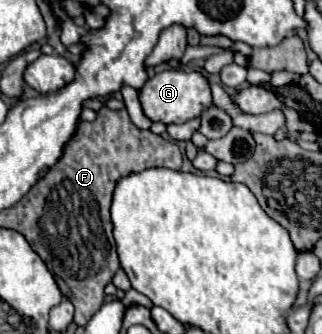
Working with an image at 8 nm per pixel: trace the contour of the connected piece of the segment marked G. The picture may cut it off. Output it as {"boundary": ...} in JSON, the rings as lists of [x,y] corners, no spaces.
{"boundary":[[[170,69],[170,71],[162,71],[156,73],[152,79],[146,81],[144,89],[138,93],[140,95],[140,103],[144,109],[144,115],[150,121],[162,121],[162,123],[184,123],[188,119],[198,117],[204,109],[208,109],[212,103],[212,91],[210,91],[210,83],[208,79],[198,73],[198,71],[178,71],[178,69]]]}

